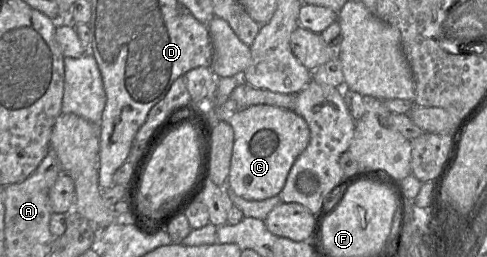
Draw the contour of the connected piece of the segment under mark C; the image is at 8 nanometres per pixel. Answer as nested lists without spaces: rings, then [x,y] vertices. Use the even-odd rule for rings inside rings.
[[[224,104],[216,109],[216,118],[229,123],[234,130],[230,173],[226,183],[229,192],[250,201],[262,201],[279,195],[294,161],[309,143],[310,129],[305,119],[293,109],[275,105],[253,105],[237,112],[230,112],[224,110]]]

